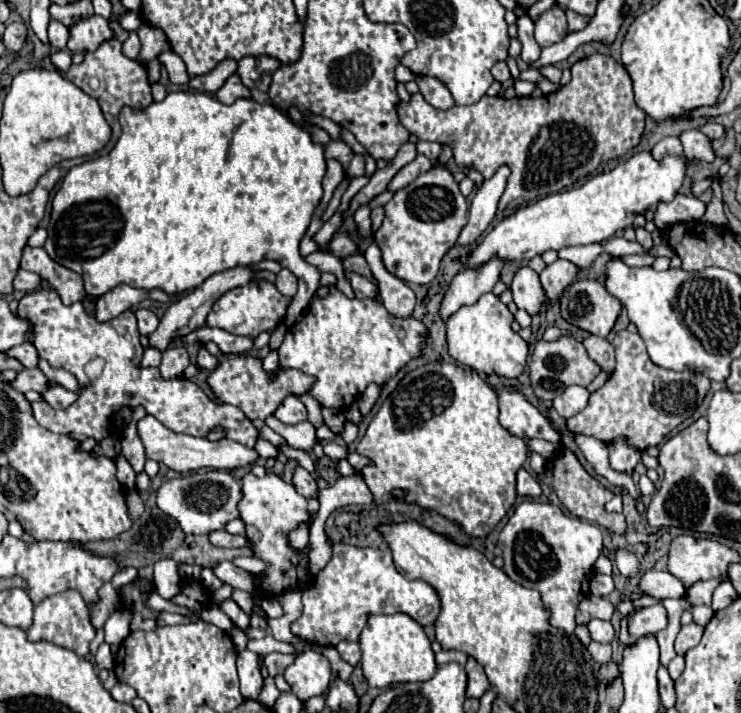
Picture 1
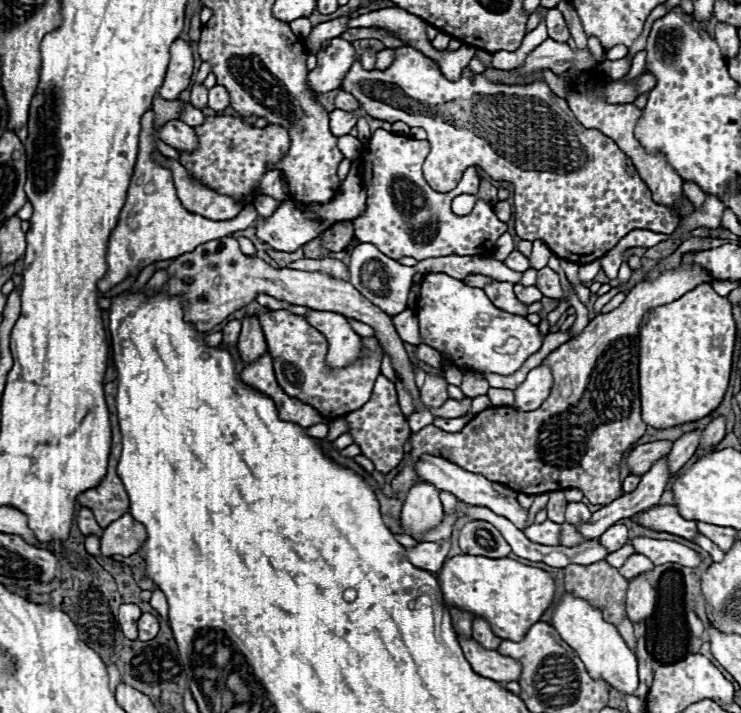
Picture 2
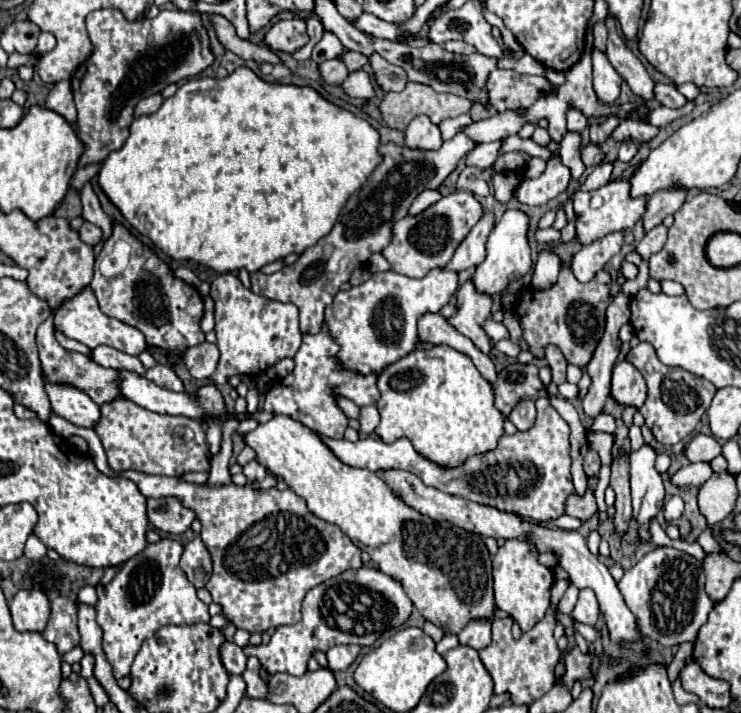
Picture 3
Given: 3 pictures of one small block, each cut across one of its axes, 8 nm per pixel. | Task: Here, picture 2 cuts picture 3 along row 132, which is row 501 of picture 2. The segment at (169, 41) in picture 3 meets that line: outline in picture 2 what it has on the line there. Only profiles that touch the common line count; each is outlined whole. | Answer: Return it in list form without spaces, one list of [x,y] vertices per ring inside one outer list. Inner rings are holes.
[[[108,382],[104,386],[106,394],[106,404],[110,410],[110,422],[112,422],[112,450],[110,450],[110,464],[104,480],[100,482],[98,488],[86,490],[78,496],[78,504],[86,506],[94,512],[96,522],[106,528],[110,522],[118,520],[122,514],[128,512],[128,494],[124,492],[124,486],[116,474],[116,464],[120,458],[120,430],[118,430],[118,420],[116,420],[116,406],[114,406],[114,396],[116,396],[116,382]]]

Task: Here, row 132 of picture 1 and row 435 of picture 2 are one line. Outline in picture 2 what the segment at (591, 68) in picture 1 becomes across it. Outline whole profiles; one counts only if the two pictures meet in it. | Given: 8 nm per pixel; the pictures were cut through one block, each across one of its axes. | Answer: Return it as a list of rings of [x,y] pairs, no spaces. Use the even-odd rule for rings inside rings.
[[[680,262],[676,270],[664,270],[660,278],[636,284],[616,310],[598,314],[582,334],[544,358],[554,382],[550,396],[538,410],[518,412],[510,406],[488,408],[476,414],[460,432],[450,434],[436,426],[424,426],[412,434],[412,452],[404,456],[406,466],[392,482],[396,498],[404,500],[408,488],[420,482],[414,472],[414,462],[420,454],[440,452],[460,468],[480,474],[490,482],[500,482],[516,492],[542,494],[580,488],[590,504],[606,506],[616,500],[622,492],[618,470],[622,454],[642,438],[646,430],[638,392],[640,320],[648,308],[678,300],[698,284],[712,280],[706,268]]]

